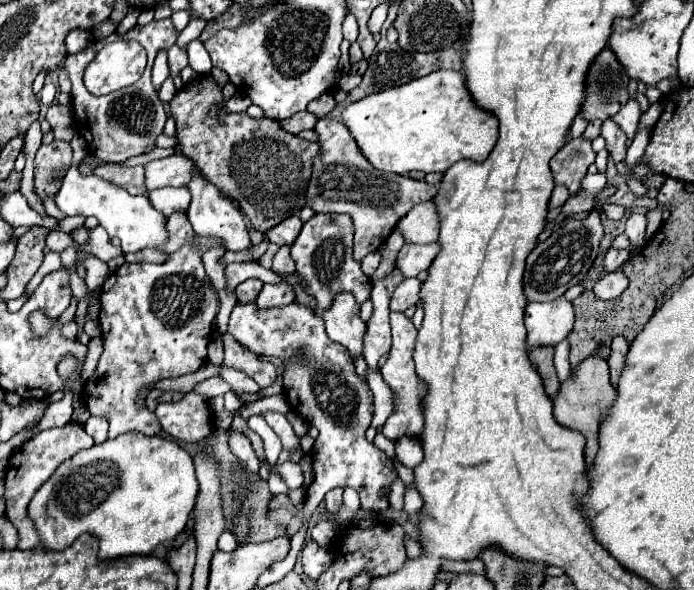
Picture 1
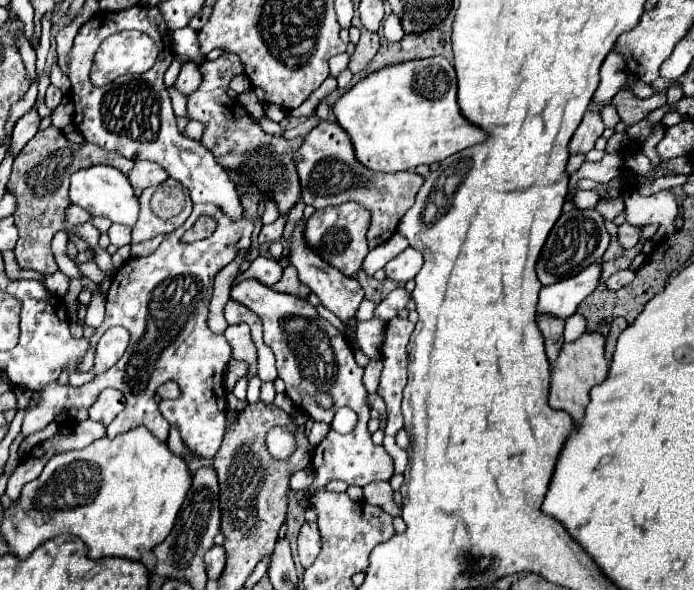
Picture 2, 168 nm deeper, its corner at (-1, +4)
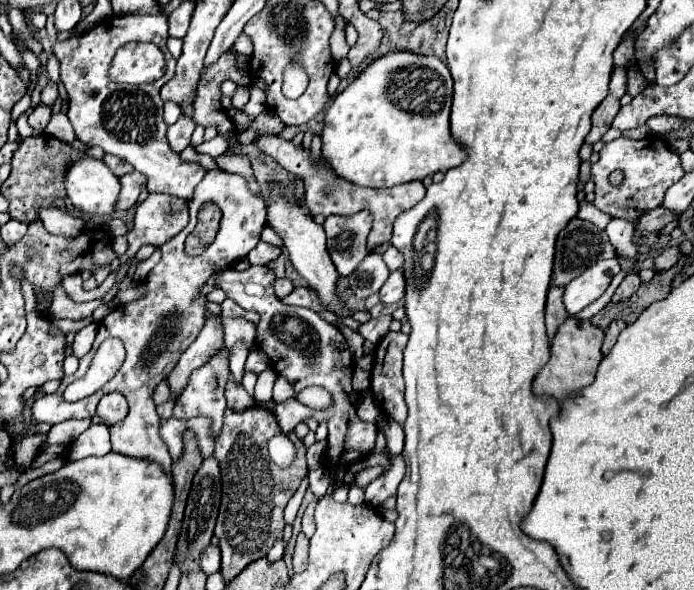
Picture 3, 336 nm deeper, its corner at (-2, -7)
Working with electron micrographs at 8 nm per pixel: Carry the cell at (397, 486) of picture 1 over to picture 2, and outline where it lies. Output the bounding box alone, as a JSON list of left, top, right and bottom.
[378,318,414,474]

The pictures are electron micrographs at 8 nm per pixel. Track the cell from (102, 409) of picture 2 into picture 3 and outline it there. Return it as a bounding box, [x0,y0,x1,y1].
[97,393,127,425]

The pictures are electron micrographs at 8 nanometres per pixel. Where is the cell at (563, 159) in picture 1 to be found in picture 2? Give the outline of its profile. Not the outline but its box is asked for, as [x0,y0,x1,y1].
[570,102,604,154]

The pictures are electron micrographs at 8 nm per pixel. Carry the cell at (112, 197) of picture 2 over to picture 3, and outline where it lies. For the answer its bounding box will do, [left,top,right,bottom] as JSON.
[65,155,121,215]

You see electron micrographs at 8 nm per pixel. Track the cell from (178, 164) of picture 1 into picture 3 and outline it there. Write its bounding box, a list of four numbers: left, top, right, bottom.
[117,171,147,209]

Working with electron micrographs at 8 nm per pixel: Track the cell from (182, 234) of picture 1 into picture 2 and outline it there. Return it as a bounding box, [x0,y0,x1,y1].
[130,234,166,258]

